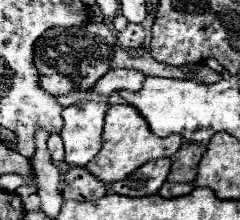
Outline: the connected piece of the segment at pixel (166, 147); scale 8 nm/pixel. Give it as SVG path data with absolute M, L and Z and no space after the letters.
M112 105L106 113L104 133L102 133L102 149L100 153L86 165L86 169L96 175L102 183L110 185L118 179L128 177L132 171L136 171L140 165L144 165L148 159L160 159L160 157L172 157L182 143L180 135L172 137L156 137L148 123L142 119L138 111L130 105Z

